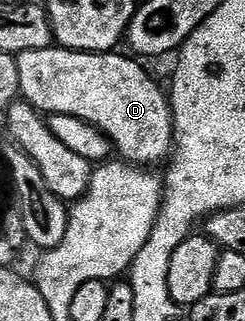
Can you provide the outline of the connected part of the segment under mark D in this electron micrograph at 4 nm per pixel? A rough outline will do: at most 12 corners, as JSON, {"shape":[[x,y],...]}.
{"shape":[[121,51],[16,54],[20,96],[138,167],[173,151],[166,90]]}

